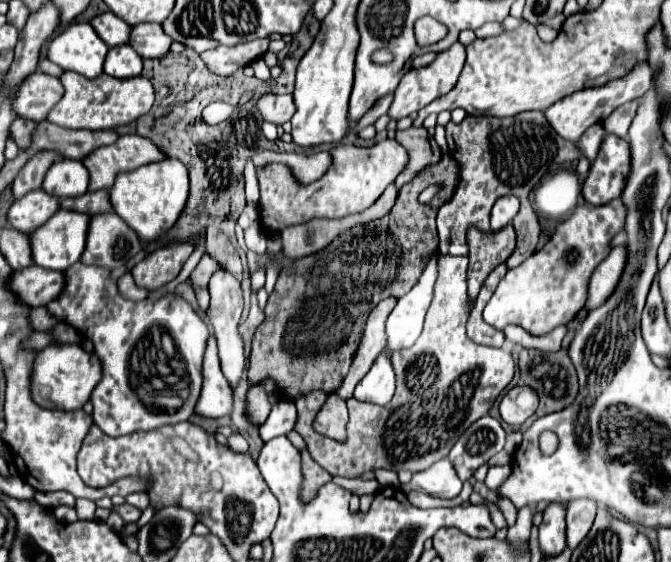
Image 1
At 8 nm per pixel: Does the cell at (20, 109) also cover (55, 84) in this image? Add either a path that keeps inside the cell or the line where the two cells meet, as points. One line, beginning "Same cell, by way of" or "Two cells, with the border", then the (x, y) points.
Same cell, by way of (23, 105)

